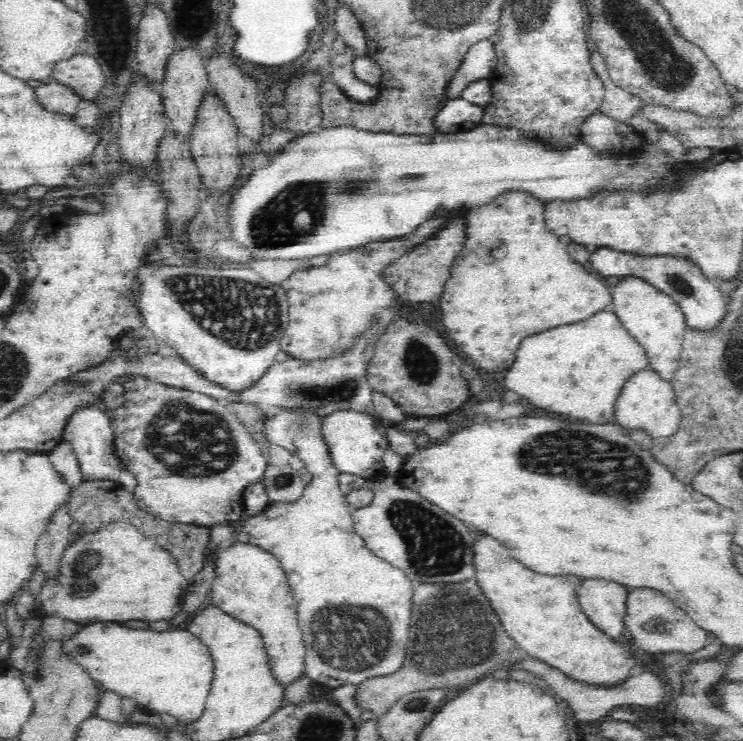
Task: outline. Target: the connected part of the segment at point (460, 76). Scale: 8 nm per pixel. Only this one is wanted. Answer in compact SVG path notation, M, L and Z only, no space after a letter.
M490 39L482 40L474 44L468 52L460 68L454 72L448 88L446 88L446 98L454 100L460 96L460 92L472 82L480 78L488 79L495 67L497 56L494 45Z

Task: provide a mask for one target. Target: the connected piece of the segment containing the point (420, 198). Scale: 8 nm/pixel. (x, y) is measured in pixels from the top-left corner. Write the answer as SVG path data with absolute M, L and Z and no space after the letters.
M484 124L457 134L438 133L434 140L414 135L364 132L350 126L322 129L318 134L296 134L294 142L284 146L284 154L280 152L280 156L272 158L268 168L254 170L244 185L234 192L228 209L230 237L243 246L246 244L245 257L248 258L306 258L354 248L374 240L398 238L406 232L414 232L414 228L430 218L440 206L454 210L460 206L486 204L486 200L492 200L498 192L510 188L530 190L544 202L552 198L568 200L590 196L590 192L604 186L632 186L634 190L646 190L662 182L674 164L668 162L670 157L664 156L658 143L637 142L638 150L646 152L618 160L614 156L622 154L600 158L582 142L570 152L554 152L542 148L542 144L522 140L518 132Z

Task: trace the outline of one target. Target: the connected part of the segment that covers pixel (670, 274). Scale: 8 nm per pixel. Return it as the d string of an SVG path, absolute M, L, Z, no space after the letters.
M598 248L590 256L590 264L608 282L614 282L608 276L616 276L618 279L632 276L645 280L660 292L666 293L682 309L687 328L696 332L716 332L716 328L726 318L727 297L720 291L718 284L706 280L698 266L690 264L688 260L662 258L662 256L642 258L642 256L614 252L610 248Z

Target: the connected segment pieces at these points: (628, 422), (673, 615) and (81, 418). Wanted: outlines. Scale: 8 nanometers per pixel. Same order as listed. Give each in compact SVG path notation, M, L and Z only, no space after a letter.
M650 368L636 372L623 384L622 390L616 398L614 410L616 410L616 418L613 418L613 422L616 422L627 433L631 430L642 430L653 439L672 436L678 430L681 419L670 381L662 380Z
M641 587L631 590L624 624L630 632L628 640L632 640L632 646L650 654L692 654L706 647L708 631L698 626L673 600L656 589Z
M99 403L80 408L70 417L63 434L63 440L70 442L77 458L83 482L97 483L102 480L117 482L122 470L114 453L114 431L112 418L106 416Z

